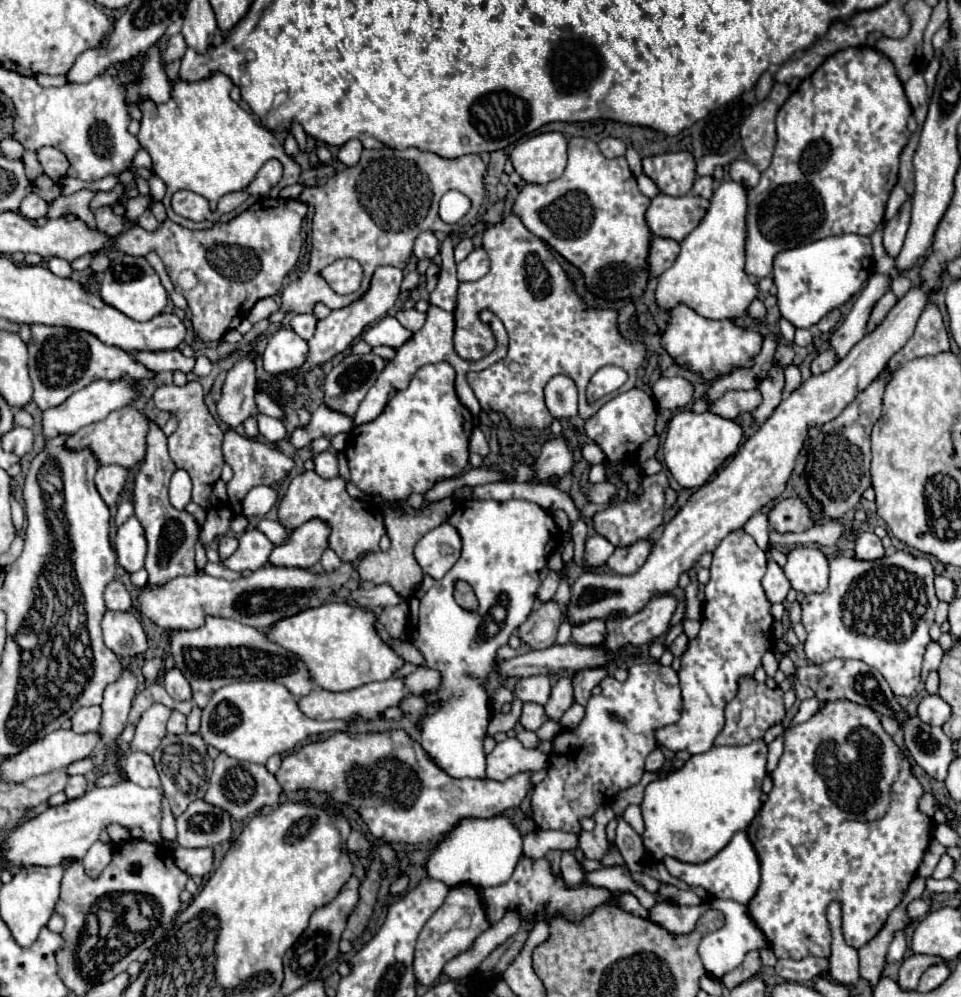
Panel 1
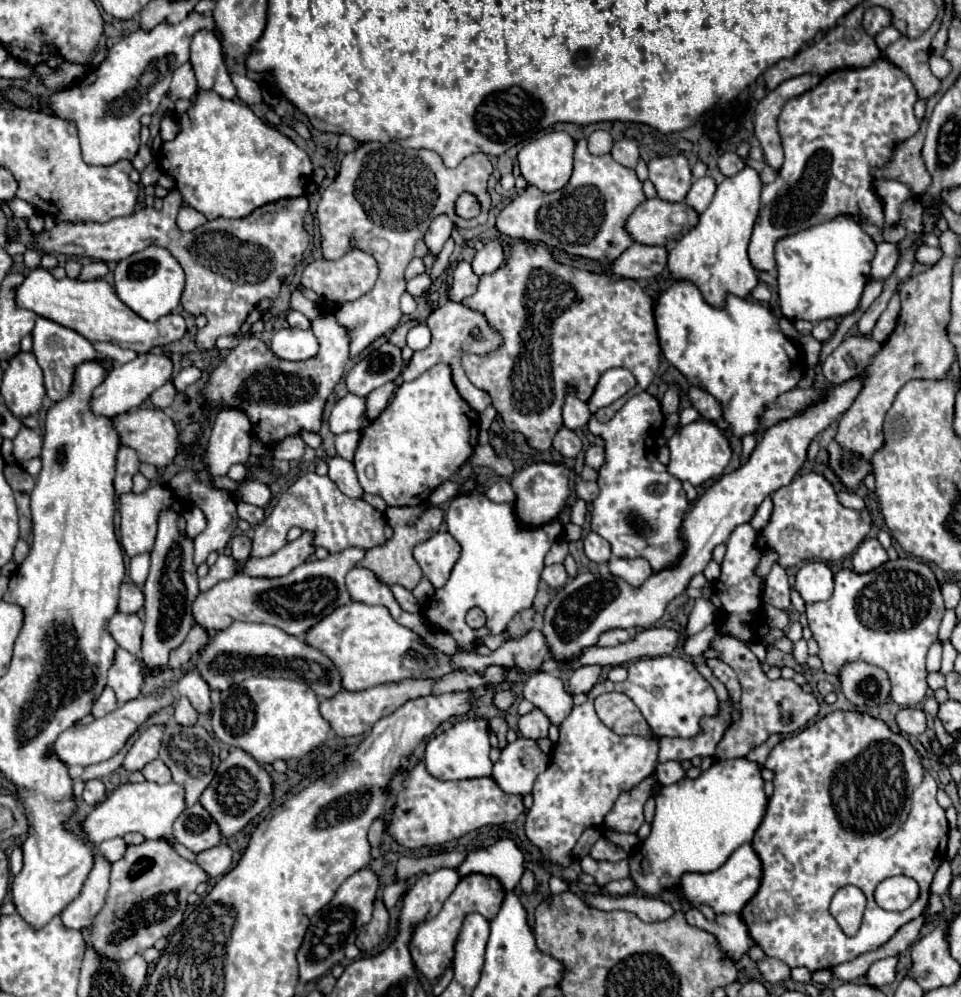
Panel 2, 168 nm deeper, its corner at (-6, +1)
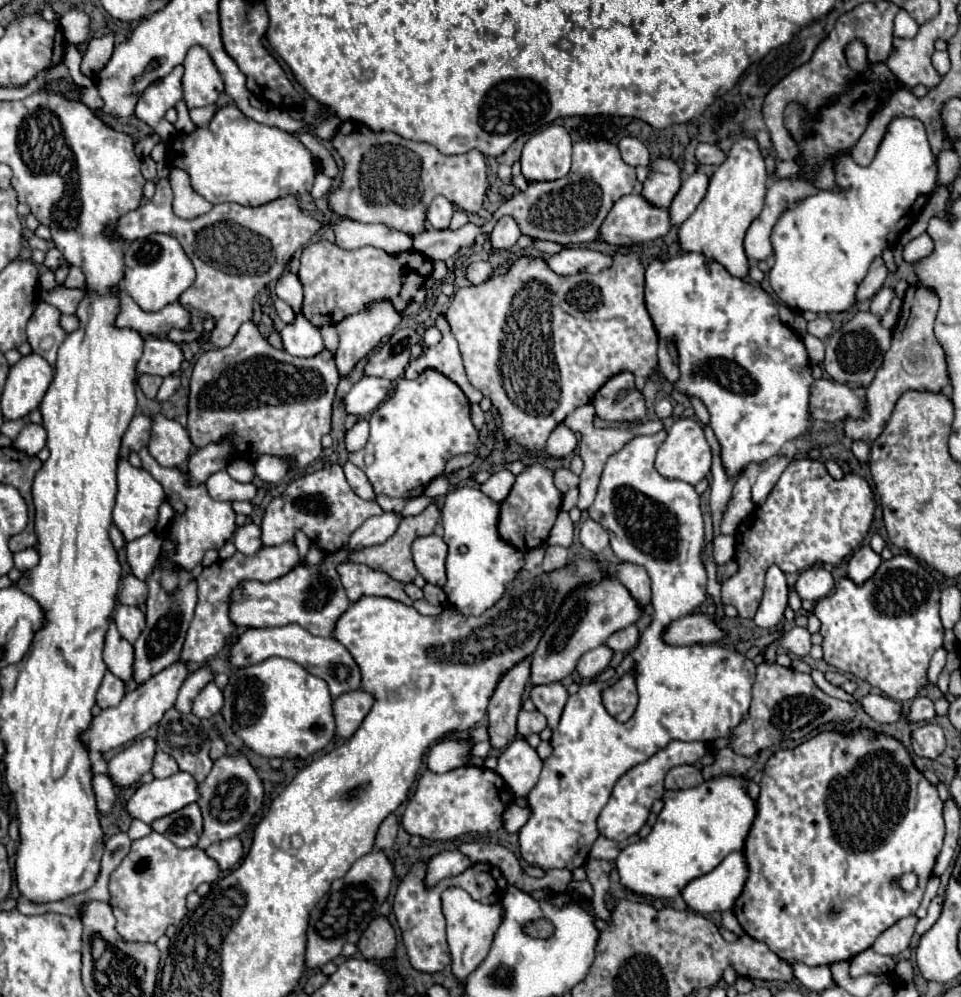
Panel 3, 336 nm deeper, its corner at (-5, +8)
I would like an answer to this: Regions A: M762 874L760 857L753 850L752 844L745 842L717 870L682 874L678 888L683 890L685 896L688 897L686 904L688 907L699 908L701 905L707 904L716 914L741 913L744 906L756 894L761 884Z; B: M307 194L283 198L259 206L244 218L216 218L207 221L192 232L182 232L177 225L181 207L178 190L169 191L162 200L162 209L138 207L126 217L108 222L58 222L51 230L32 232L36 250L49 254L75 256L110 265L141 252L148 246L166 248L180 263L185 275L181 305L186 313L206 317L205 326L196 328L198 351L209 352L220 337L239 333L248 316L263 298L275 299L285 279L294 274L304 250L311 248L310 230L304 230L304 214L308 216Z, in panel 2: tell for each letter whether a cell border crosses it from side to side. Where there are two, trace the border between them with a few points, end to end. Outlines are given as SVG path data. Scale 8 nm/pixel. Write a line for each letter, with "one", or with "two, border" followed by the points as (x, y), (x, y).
A: one
B: one

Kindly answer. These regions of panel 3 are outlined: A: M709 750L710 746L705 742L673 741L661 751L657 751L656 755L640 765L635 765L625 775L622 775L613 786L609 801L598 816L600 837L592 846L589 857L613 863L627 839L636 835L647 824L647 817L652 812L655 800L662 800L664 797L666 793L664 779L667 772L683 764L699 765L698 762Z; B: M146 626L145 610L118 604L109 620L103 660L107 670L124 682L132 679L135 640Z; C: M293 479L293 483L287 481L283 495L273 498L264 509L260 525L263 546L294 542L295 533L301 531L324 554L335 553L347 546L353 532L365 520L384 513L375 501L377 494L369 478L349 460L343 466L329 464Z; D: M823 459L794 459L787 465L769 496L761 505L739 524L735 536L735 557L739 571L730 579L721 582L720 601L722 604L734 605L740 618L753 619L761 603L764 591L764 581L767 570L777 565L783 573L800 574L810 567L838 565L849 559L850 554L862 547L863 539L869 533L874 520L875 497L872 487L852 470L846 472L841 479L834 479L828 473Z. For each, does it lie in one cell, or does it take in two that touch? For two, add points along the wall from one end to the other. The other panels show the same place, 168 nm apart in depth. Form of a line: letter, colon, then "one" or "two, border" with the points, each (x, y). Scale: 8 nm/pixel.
A: two, border (600, 836), (616, 840), (622, 845)
B: two, border (112, 617), (118, 632), (132, 644)
C: two, border (343, 466), (343, 474), (348, 484), (362, 498), (374, 500)
D: one

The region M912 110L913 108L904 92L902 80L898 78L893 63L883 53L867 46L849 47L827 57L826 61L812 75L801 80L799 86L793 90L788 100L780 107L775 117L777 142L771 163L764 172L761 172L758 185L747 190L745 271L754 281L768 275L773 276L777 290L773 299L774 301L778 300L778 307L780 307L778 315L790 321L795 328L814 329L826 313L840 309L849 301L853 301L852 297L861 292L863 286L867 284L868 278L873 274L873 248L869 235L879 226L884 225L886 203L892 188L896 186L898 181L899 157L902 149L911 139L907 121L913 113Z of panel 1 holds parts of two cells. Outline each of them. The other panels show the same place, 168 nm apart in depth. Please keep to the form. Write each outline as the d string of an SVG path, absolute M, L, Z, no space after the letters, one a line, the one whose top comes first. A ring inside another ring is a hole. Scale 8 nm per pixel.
M849 47L838 51L812 73L801 80L799 86L793 90L788 100L784 102L775 117L775 128L777 142L774 148L773 157L769 167L761 172L761 179L756 187L747 190L747 214L746 214L746 234L745 234L745 271L754 281L767 277L773 272L774 256L779 251L795 248L813 241L819 241L824 237L832 235L842 235L843 233L856 233L858 235L869 236L879 226L884 225L885 207L898 181L898 163L901 152L906 143L911 139L911 132L908 131L907 121L913 113L913 108L908 102L902 80L898 78L895 67L886 55L875 48Z
M843 233L832 235L813 241L806 245L779 251L773 261L773 282L776 286L774 301L778 300L780 307L779 317L790 321L795 328L814 329L818 321L832 310L840 309L841 306L853 301L855 295L868 282L873 274L872 268L872 242L870 236L858 235L856 233Z

